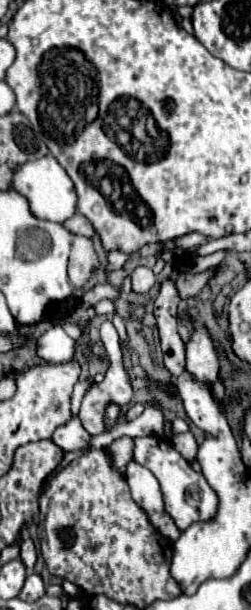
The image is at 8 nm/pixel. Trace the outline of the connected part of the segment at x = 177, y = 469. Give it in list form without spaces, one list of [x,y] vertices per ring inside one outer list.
[[[134,437],[134,455],[132,461],[144,465],[150,469],[156,479],[160,481],[162,493],[164,493],[164,503],[166,511],[172,515],[174,523],[178,525],[180,531],[190,527],[196,521],[208,521],[216,515],[218,509],[218,497],[206,483],[202,473],[196,473],[190,463],[172,447],[172,443],[164,437]]]

